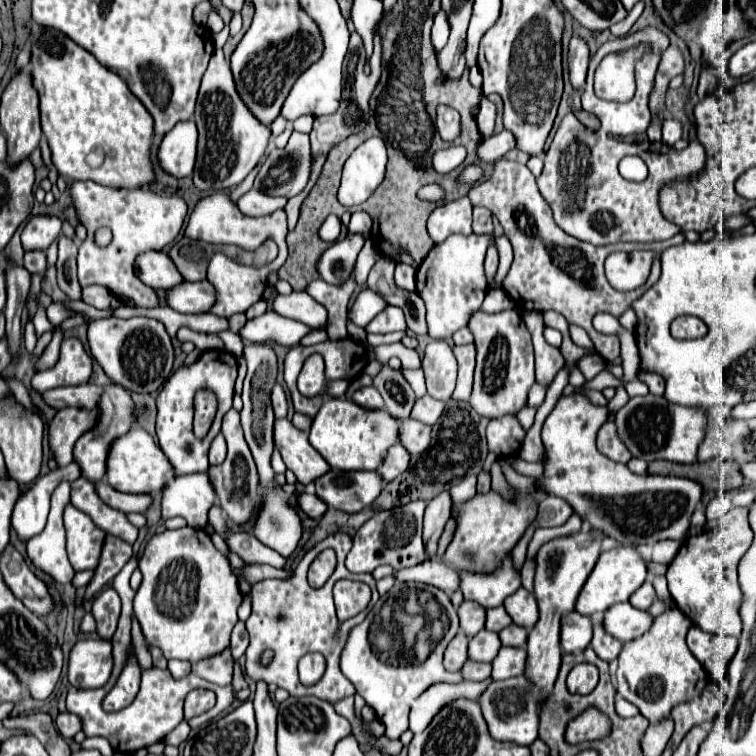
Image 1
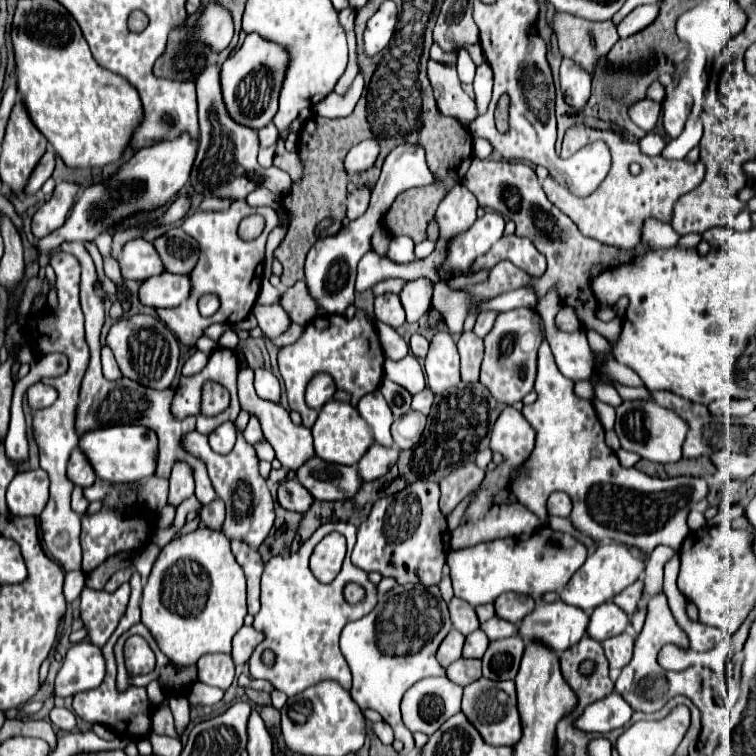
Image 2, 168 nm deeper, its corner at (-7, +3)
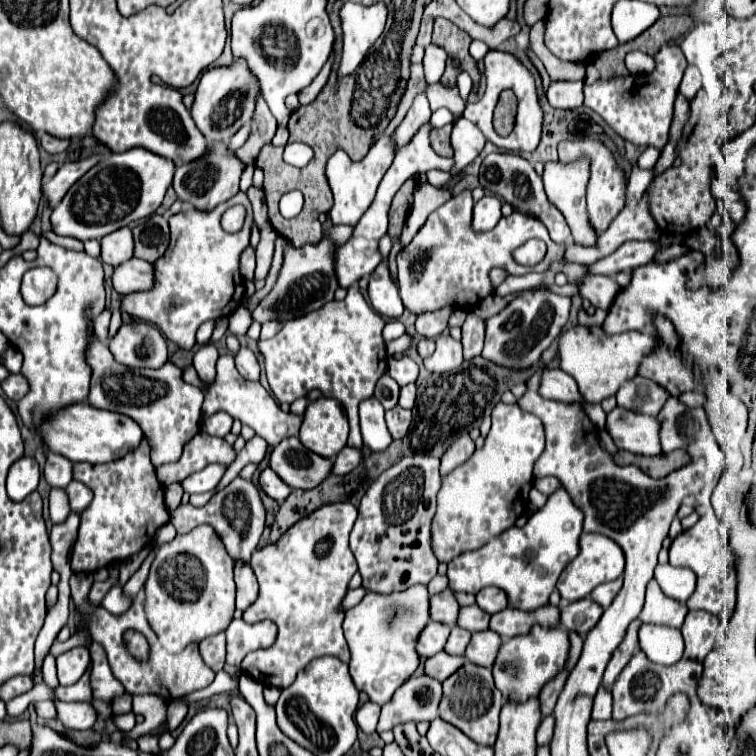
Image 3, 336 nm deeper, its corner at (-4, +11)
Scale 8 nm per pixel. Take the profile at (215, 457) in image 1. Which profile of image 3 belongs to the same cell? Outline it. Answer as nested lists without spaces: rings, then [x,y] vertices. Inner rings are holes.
[[[217,412],[211,418],[203,420],[203,430],[211,436],[225,438],[231,432],[231,424],[233,424],[233,418],[227,412]]]

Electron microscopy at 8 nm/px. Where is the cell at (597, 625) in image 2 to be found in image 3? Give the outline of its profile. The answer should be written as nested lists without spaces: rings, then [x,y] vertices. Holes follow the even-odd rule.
[[[583,598],[577,602],[571,602],[563,608],[561,612],[561,624],[571,630],[577,632],[581,636],[585,636],[591,628],[595,628],[599,616],[603,616],[603,608],[599,608],[599,604],[595,604],[595,600]]]

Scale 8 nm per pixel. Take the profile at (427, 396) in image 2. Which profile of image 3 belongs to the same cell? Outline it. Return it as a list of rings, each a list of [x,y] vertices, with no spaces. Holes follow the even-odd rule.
[[[407,384],[407,386],[401,388],[399,406],[403,406],[403,408],[413,408],[413,406],[415,406],[415,398],[417,398],[417,386],[415,386],[415,384]]]

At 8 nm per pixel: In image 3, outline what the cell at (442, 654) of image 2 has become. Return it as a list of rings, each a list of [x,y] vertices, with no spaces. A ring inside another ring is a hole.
[[[429,622],[427,628],[421,632],[419,642],[417,642],[417,652],[423,658],[431,658],[437,652],[443,650],[443,644],[447,642],[447,636],[451,634],[451,626],[441,624],[441,622]]]

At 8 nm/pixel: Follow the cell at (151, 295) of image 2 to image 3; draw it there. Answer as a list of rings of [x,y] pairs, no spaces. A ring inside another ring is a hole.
[[[131,258],[129,262],[121,264],[113,272],[113,288],[123,294],[131,292],[147,292],[155,282],[155,268],[151,262]]]

